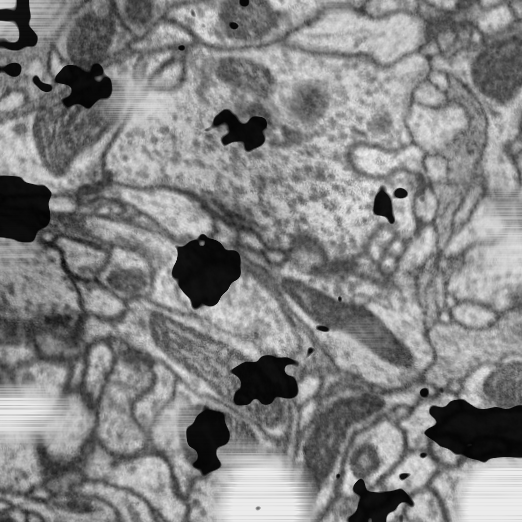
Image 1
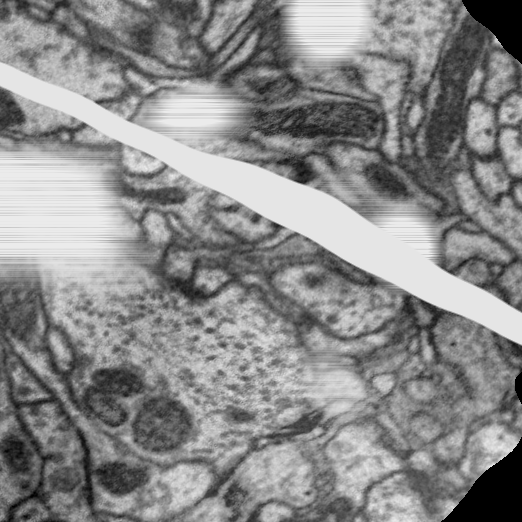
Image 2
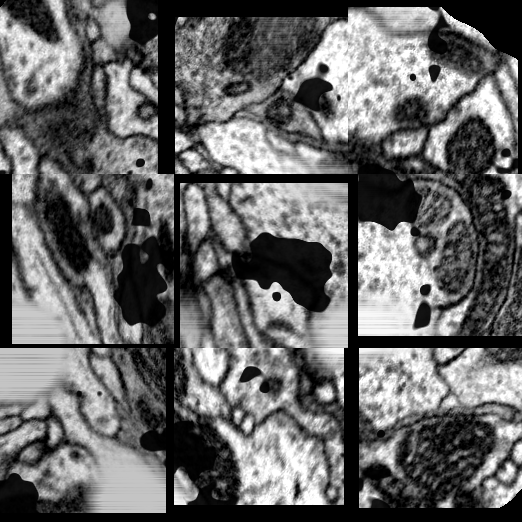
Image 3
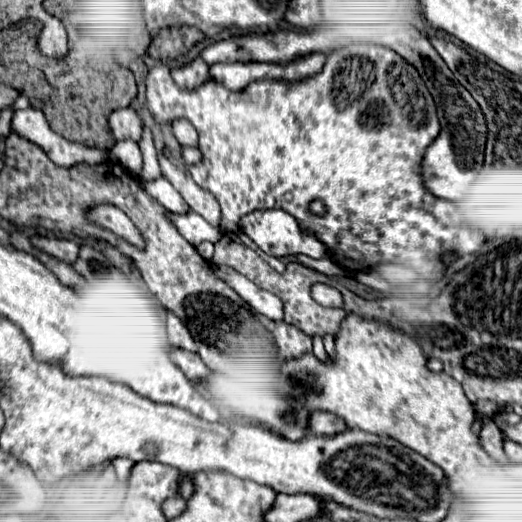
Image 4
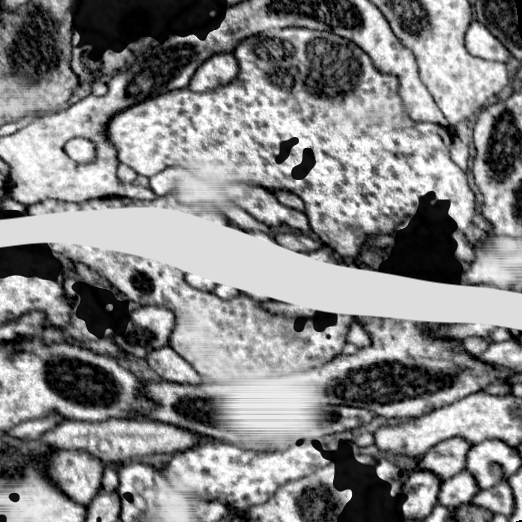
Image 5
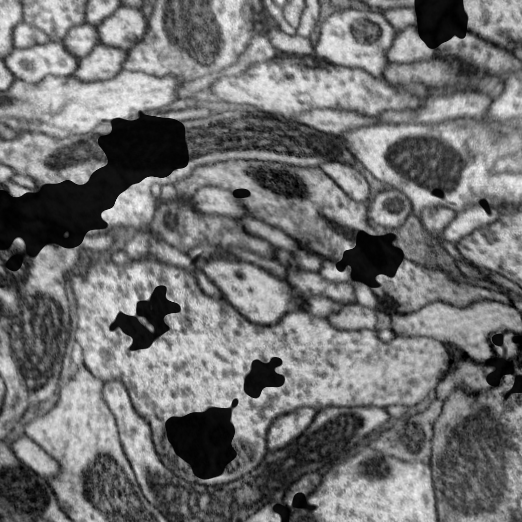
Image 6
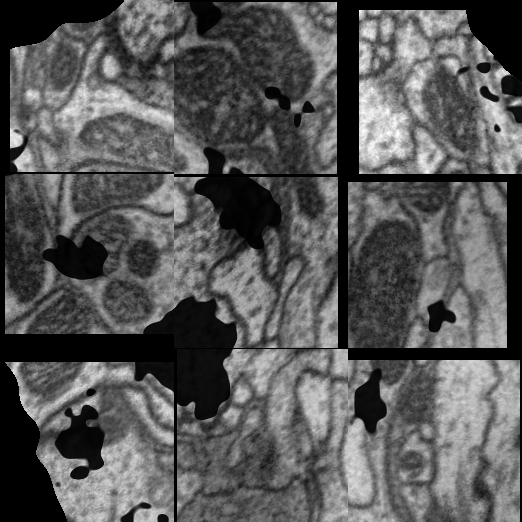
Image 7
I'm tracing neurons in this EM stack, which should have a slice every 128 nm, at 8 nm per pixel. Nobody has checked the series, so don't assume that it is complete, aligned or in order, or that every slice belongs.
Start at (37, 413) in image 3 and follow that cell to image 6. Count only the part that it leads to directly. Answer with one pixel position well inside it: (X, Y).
(270, 7)

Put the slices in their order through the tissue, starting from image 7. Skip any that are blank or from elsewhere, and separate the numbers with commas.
7, 4, 3, 6, 5, 2, 1

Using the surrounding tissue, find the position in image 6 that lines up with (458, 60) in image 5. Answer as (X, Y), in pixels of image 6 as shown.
(78, 445)

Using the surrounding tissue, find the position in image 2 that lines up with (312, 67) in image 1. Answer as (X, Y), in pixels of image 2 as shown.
(141, 451)

